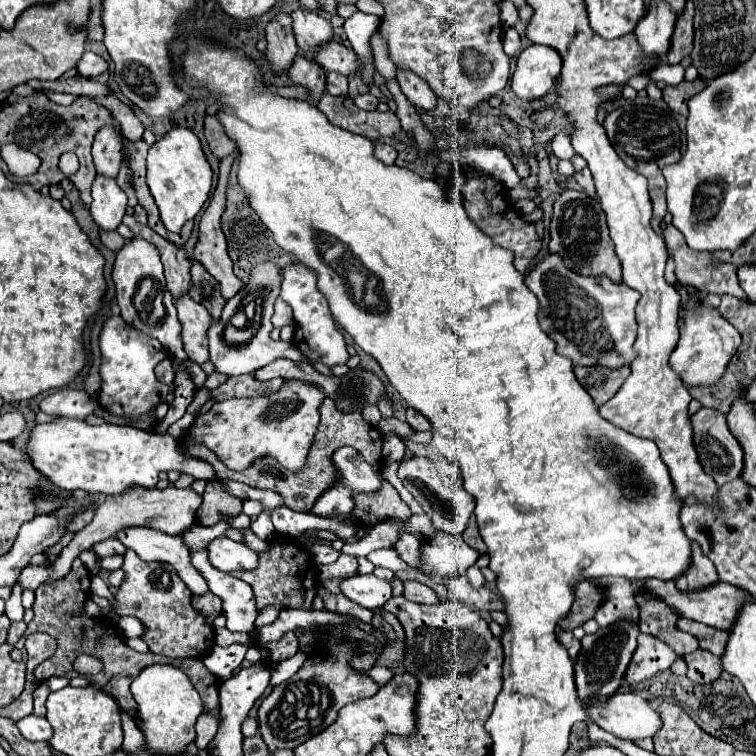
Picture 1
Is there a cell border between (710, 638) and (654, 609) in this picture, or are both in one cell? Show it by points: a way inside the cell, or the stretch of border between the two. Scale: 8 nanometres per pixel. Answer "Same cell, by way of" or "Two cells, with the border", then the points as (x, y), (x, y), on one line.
Two cells, with the border (678, 617), (677, 626), (681, 630), (684, 630), (689, 634), (693, 634), (693, 636), (695, 636), (695, 638), (699, 641), (699, 648)

